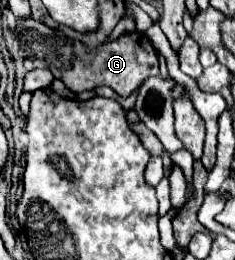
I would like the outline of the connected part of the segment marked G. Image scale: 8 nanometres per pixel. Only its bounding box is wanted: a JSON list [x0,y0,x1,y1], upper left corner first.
[19,17,159,99]

